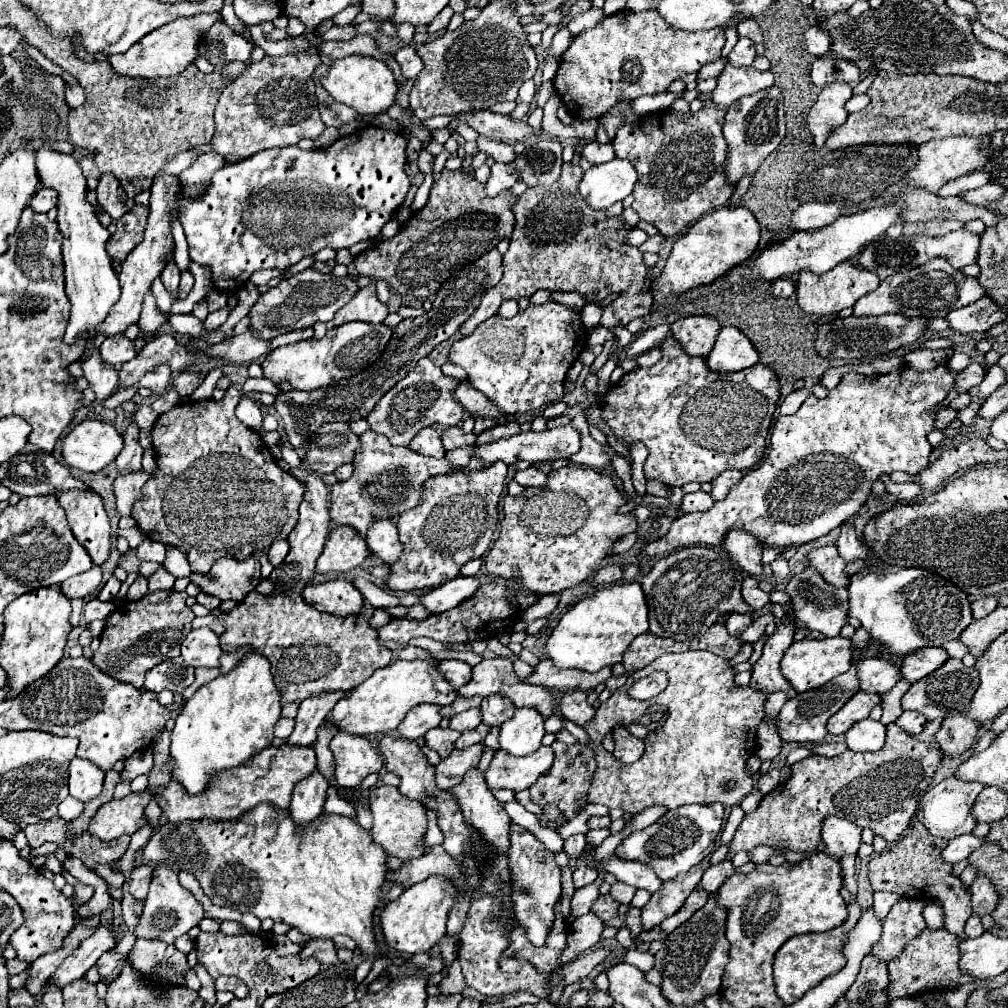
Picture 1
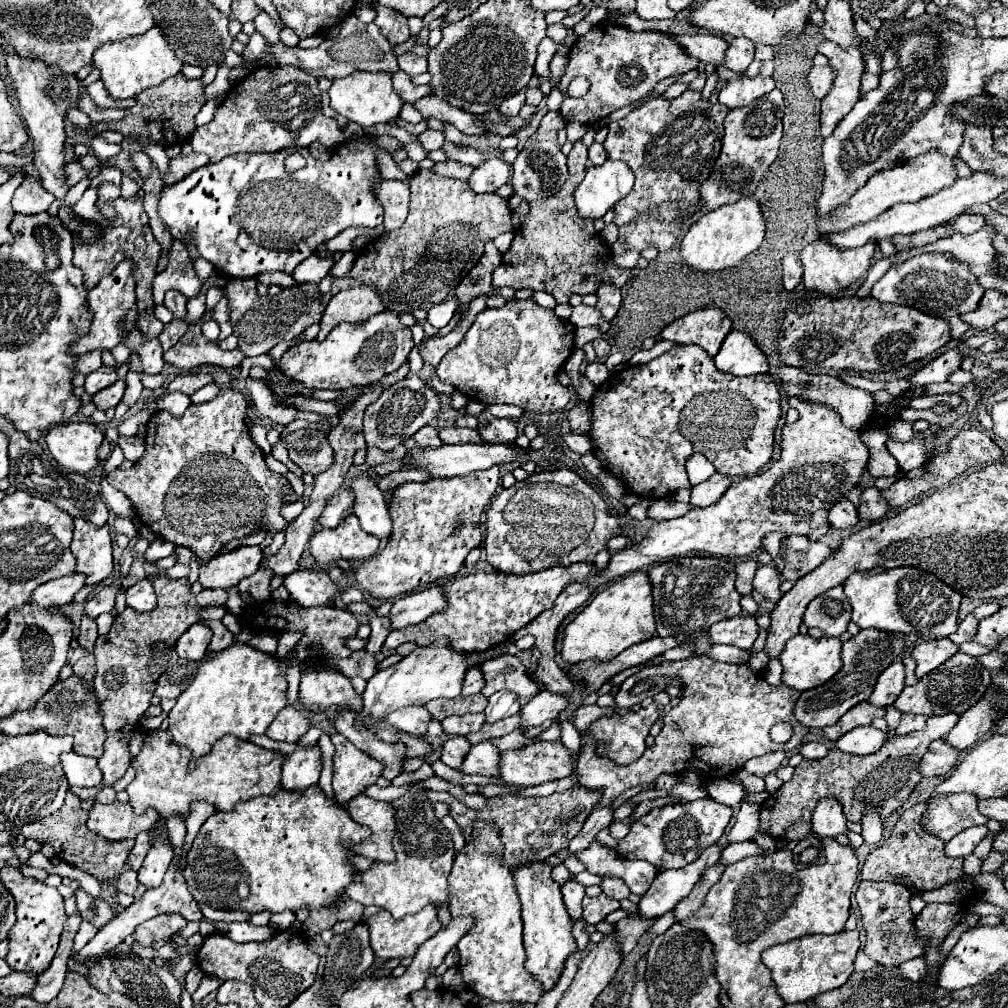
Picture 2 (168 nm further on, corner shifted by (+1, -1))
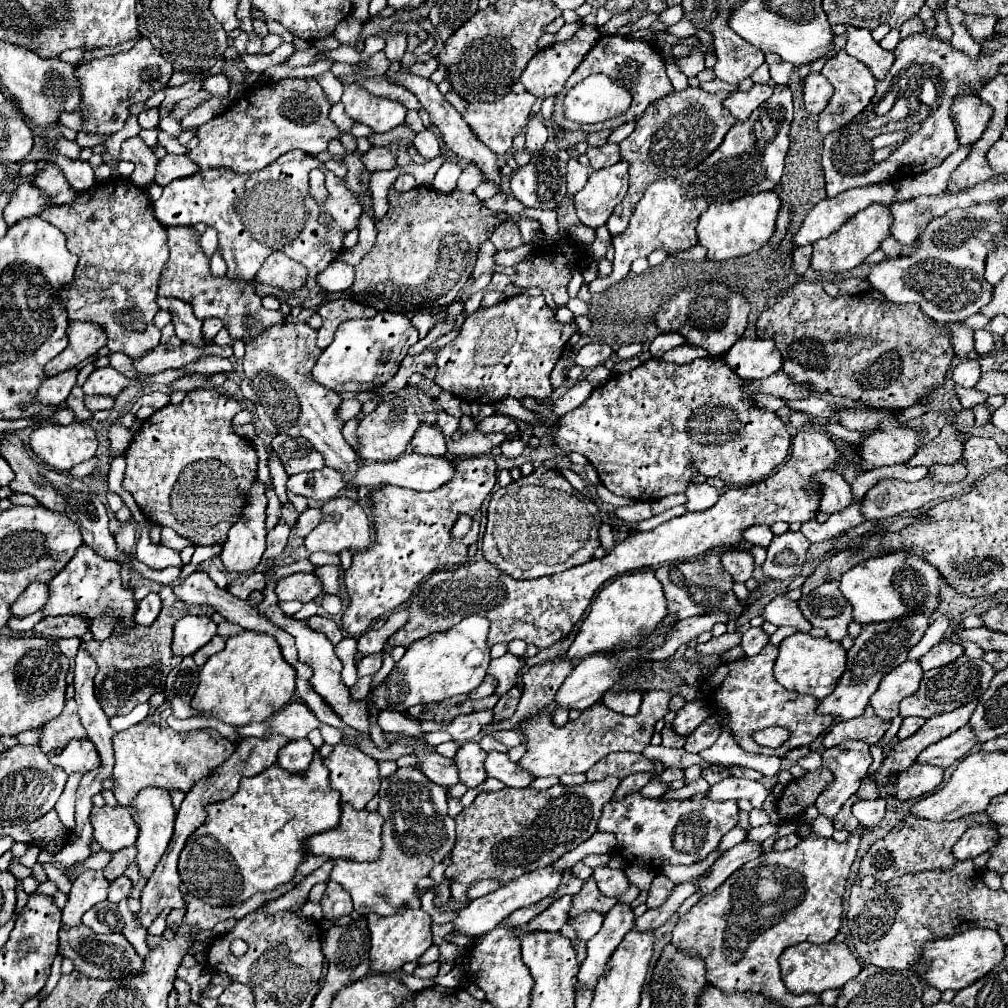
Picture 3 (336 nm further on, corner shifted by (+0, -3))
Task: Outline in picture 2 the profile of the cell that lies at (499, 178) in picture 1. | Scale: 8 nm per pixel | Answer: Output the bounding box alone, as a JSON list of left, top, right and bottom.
[469,158,511,192]

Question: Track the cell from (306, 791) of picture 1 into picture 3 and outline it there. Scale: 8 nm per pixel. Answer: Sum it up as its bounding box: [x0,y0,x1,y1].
[278,738,314,772]

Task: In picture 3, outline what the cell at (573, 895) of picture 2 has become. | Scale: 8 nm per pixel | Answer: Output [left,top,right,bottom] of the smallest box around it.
[514,896,572,938]

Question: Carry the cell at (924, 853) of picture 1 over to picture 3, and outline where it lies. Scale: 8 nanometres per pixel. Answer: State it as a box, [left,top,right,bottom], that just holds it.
[860,814,988,882]

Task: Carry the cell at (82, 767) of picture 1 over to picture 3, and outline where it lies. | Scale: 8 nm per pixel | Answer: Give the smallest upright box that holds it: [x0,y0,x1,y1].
[52,738,100,774]

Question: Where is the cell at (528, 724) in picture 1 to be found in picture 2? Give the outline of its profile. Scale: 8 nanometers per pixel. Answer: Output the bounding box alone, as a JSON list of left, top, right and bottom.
[519,690,569,734]

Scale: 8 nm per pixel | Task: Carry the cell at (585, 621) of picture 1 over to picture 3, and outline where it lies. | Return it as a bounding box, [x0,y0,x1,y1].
[568,570,668,658]

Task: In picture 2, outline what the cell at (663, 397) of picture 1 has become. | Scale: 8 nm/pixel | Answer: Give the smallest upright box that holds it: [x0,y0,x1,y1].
[589,344,781,500]

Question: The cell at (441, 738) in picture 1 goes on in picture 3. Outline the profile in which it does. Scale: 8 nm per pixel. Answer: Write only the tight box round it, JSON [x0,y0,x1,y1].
[454,742,486,788]

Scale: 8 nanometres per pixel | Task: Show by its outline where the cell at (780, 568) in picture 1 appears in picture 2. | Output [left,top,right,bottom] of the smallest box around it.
[763,532,783,558]

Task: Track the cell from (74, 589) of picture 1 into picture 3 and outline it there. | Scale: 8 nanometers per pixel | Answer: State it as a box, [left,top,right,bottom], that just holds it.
[10,582,46,618]

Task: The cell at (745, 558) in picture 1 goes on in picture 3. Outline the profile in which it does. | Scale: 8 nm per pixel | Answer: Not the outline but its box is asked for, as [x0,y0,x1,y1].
[764,596,810,632]

